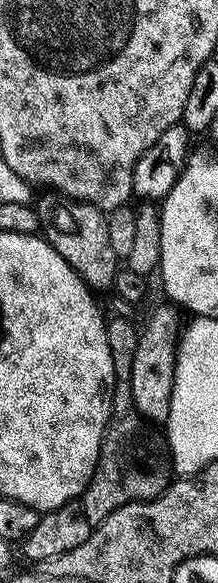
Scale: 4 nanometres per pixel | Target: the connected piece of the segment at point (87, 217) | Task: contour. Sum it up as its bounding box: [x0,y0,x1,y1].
[36,194,120,293]

